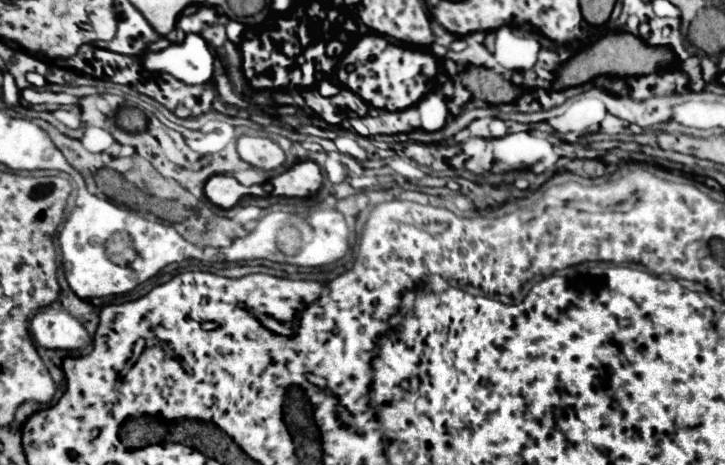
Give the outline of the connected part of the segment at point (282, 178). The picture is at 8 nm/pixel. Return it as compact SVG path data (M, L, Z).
M300 161L292 169L276 175L272 179L272 195L282 197L314 197L322 187L322 171L314 161Z

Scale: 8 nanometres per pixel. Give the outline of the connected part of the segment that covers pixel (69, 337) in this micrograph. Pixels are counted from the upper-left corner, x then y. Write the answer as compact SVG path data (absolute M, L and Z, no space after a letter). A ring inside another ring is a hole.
M44 307L40 313L34 315L30 331L36 343L46 349L74 351L88 347L92 341L78 319L74 319L68 311L56 311L52 307Z

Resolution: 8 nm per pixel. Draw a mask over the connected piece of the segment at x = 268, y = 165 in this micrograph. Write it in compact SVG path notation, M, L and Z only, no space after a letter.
M252 135L240 137L238 153L248 165L252 165L256 169L266 169L266 171L278 169L286 161L284 151L266 137L252 137Z

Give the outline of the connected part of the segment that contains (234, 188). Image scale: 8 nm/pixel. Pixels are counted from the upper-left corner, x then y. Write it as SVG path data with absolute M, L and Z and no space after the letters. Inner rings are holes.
M232 175L210 177L204 191L206 191L206 197L222 209L230 209L238 203L238 181Z

